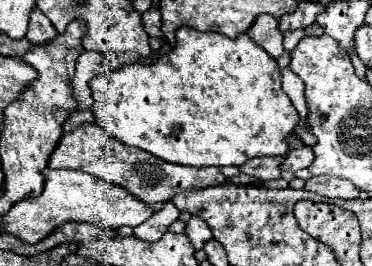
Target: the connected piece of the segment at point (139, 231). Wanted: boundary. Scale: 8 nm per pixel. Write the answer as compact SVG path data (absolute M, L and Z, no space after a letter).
M168 201L164 205L164 209L156 211L148 221L134 227L134 237L140 241L146 241L146 243L158 241L168 231L170 223L174 223L178 219L178 215L180 215L180 211L172 205L172 201Z

